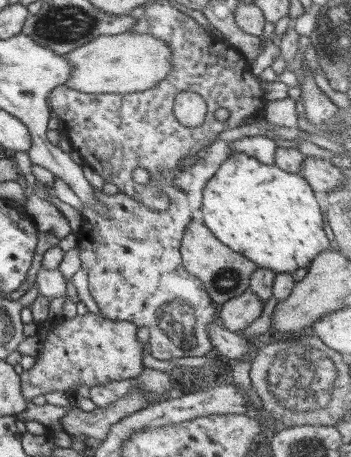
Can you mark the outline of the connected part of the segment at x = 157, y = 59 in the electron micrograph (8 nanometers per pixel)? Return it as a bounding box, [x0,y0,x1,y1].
[63,32,176,94]

